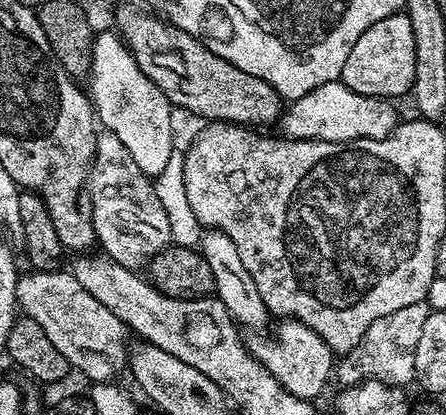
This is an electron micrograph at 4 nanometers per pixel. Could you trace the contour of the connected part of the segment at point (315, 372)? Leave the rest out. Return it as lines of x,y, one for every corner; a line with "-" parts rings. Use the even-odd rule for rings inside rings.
284,319
279,324
273,341
251,342
252,354
262,362
266,371
270,371
270,375
274,375
274,379
278,379
278,383
282,383
282,387
286,387
286,391
290,391
290,395
316,399
327,387
328,377
330,381
334,373
332,349
326,347
322,335
310,331
310,327
302,323

